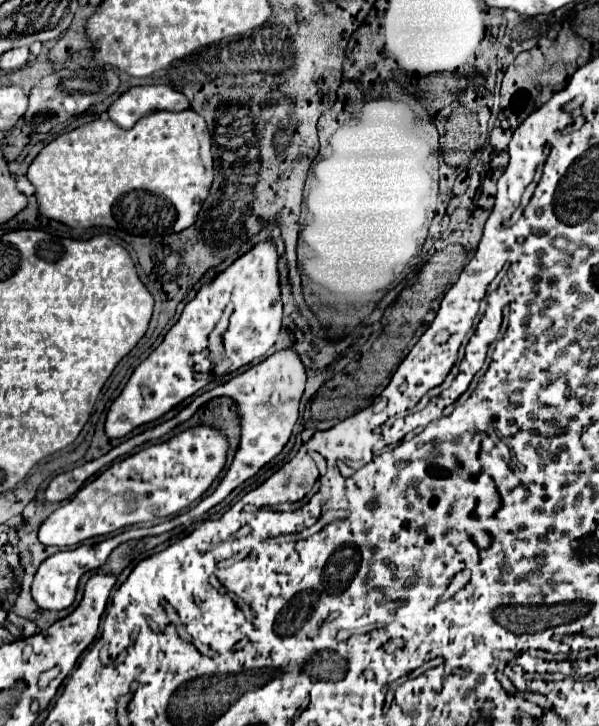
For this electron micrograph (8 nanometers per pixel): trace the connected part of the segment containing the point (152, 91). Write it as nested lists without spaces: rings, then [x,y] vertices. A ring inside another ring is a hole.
[[[146,85],[146,87],[130,87],[126,93],[122,93],[110,107],[108,117],[124,127],[130,129],[140,117],[152,113],[152,111],[184,111],[188,109],[188,99],[168,87],[168,85]]]

